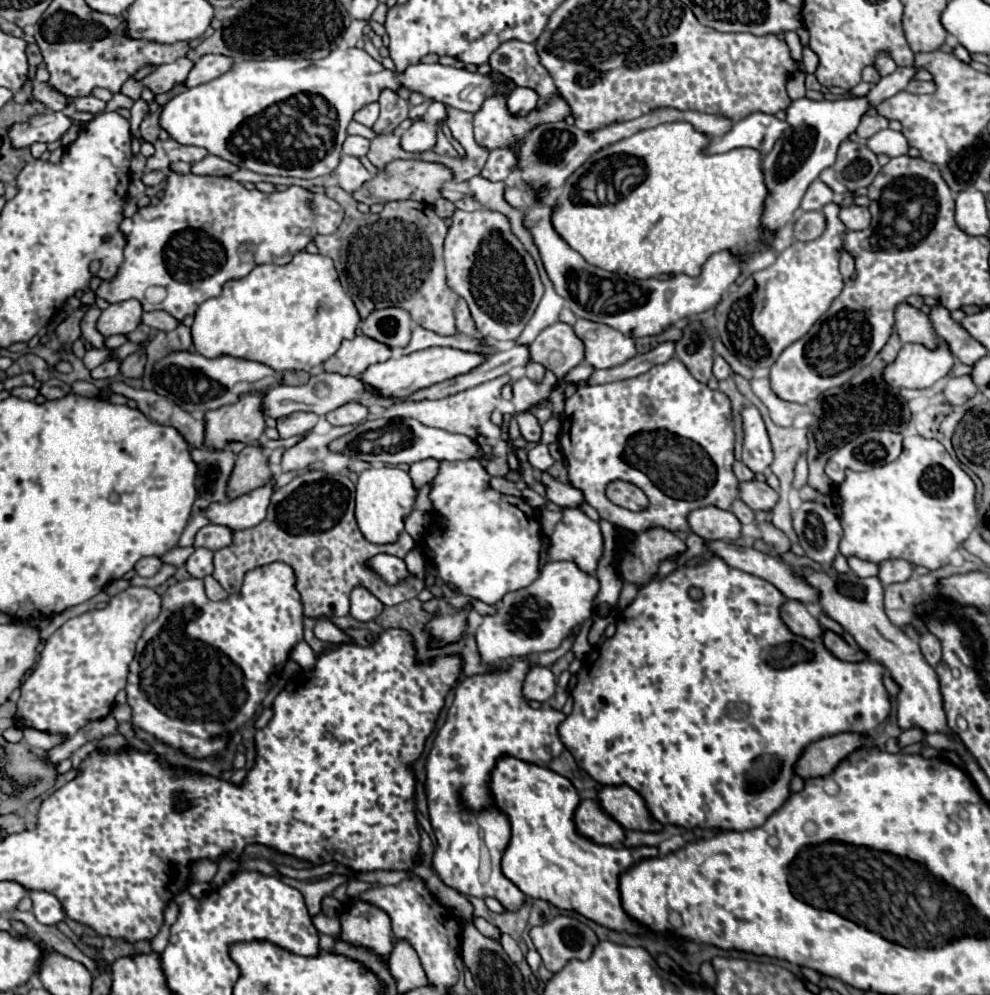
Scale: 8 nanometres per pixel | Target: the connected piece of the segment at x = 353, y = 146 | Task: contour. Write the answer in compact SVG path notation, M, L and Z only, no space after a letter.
M348 137L344 141L344 153L346 155L354 155L354 157L364 157L370 149L370 141L364 137Z

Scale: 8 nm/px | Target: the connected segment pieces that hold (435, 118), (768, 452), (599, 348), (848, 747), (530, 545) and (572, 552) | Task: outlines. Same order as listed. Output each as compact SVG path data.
M430 103L428 111L422 115L420 121L412 123L410 129L402 133L402 149L410 153L424 153L436 147L436 133L446 123L446 105L444 103Z
M744 407L740 415L744 425L742 463L754 473L762 473L772 463L772 449L764 421L756 407Z
M578 319L574 323L576 335L584 341L586 363L596 369L608 369L626 363L636 355L636 345L632 337L622 335L620 331L600 325L588 319Z
M840 733L832 737L822 737L810 745L806 745L800 759L794 763L794 773L802 779L824 777L832 773L832 769L848 757L848 753L866 745L870 739L864 739L858 733Z
M470 457L470 459L466 459L466 461L440 461L438 475L432 479L430 485L432 485L432 489L430 489L432 513L434 513L434 515L440 515L444 525L442 525L442 529L440 529L440 525L434 525L434 527L430 527L430 529L426 531L426 551L422 551L422 553L424 553L424 555L432 555L430 565L436 569L438 579L442 579L444 583L452 583L454 587L458 587L462 595L470 595L470 597L474 597L474 599L478 599L478 601L492 603L492 605L498 603L504 595L508 595L508 593L512 593L512 591L518 591L518 589L524 589L524 587L528 587L532 581L536 581L538 569L540 569L540 549L542 549L542 545L540 545L540 519L538 519L538 513L536 513L532 507L528 507L524 499L520 499L520 497L508 497L508 495L502 495L502 493L494 491L492 485L490 485L490 475L488 475L488 471L482 467L482 463L480 463L478 457Z
M562 509L562 519L556 525L554 533L550 535L550 559L554 561L574 561L582 571L586 573L596 573L596 565L598 559L602 557L602 533L600 533L600 525L596 521L592 521L586 513L582 513L580 509Z

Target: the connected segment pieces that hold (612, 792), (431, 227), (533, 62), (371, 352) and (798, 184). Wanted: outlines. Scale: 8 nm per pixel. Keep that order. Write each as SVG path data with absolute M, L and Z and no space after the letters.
M602 785L598 789L598 803L606 815L610 815L624 829L638 831L660 831L658 823L646 809L642 797L628 785Z
M334 185L334 187L326 187L324 193L346 211L346 217L336 235L316 237L316 245L322 255L334 261L336 271L340 275L340 283L346 289L346 293L354 299L360 311L360 317L364 319L374 309L396 305L406 309L418 325L424 325L426 329L440 335L454 335L456 333L454 305L458 301L458 295L448 287L446 275L444 275L442 251L444 251L444 239L446 239L446 223L432 211L432 207L418 201L392 201L392 203L386 203L378 215L372 215L372 213L362 215L356 209L356 201L352 199L352 195L346 193L344 189Z
M506 41L490 55L488 65L492 67L492 71L500 71L510 77L516 85L536 89L536 93L540 95L538 105L544 105L544 101L548 101L552 93L558 93L550 73L540 63L538 51L532 43Z
M356 335L354 339L342 341L340 349L322 365L324 371L334 371L340 375L360 377L370 365L388 361L392 349L366 335Z
M898 67L892 75L882 77L866 95L862 97L848 97L848 99L836 99L836 101L810 101L806 97L796 99L786 109L786 121L792 127L792 135L784 141L778 141L774 149L762 159L766 185L770 191L770 197L766 201L764 211L764 225L768 229L780 231L786 223L792 221L794 211L800 205L800 199L804 197L808 185L836 161L836 151L848 135L856 131L862 117L868 109L874 109L884 99L896 95L898 91L904 91L908 81L912 81L916 67Z

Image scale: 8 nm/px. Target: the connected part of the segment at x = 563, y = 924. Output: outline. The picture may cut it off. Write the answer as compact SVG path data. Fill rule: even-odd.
M554 917L530 931L530 937L548 971L560 971L570 959L588 959L598 937L574 917Z

